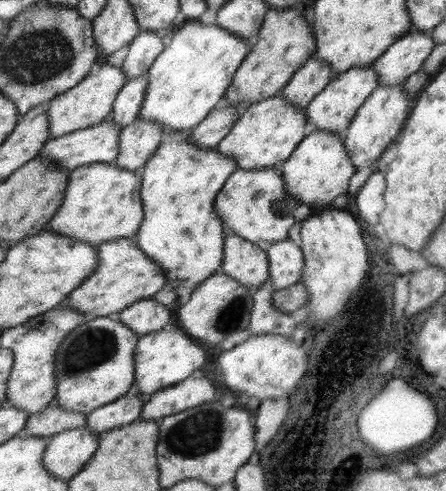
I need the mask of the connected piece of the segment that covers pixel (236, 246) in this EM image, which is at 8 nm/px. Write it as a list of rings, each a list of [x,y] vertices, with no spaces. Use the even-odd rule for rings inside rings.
[[[227,232],[220,272],[237,280],[246,288],[253,291],[258,289],[269,279],[265,246],[254,245],[232,232]]]

